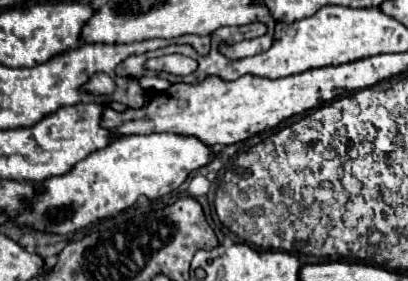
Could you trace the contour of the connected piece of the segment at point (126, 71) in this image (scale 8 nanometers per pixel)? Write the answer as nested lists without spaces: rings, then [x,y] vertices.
[[[143,54],[143,56],[131,56],[131,58],[127,58],[125,62],[121,62],[119,66],[117,66],[117,74],[119,76],[127,76],[127,78],[139,78],[139,76],[147,76],[147,74],[151,74],[151,72],[147,72],[145,68],[143,68],[143,62],[147,60],[147,56]]]

